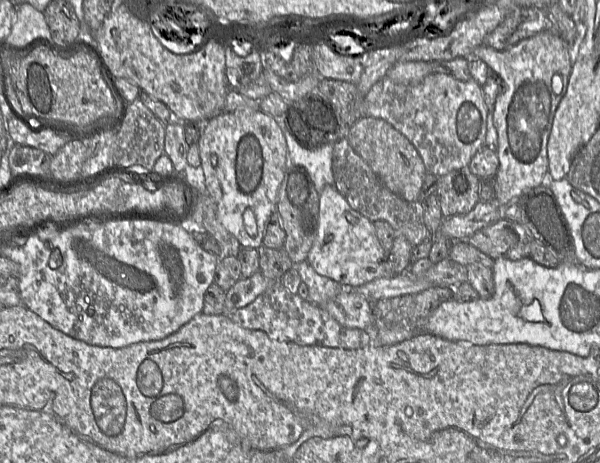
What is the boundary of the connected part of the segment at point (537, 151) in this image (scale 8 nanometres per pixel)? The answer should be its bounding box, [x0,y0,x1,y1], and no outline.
[471,30,572,205]

